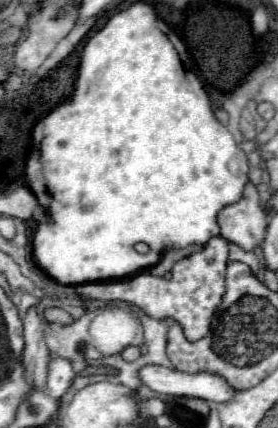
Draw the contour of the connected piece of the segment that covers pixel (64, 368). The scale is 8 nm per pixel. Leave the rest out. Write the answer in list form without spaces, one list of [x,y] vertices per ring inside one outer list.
[[[55,359],[49,363],[49,377],[47,377],[47,385],[49,385],[49,393],[59,399],[61,395],[67,393],[67,389],[71,387],[75,379],[75,371],[71,367],[69,361],[65,359]]]

